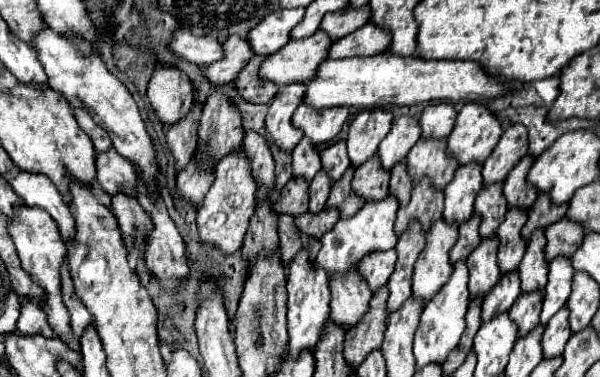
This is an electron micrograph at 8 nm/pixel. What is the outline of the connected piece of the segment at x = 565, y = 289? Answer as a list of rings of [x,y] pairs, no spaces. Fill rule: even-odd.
[[[555,258],[549,264],[549,282],[543,294],[543,310],[541,310],[541,324],[547,324],[567,302],[573,282],[573,270],[569,258]]]

